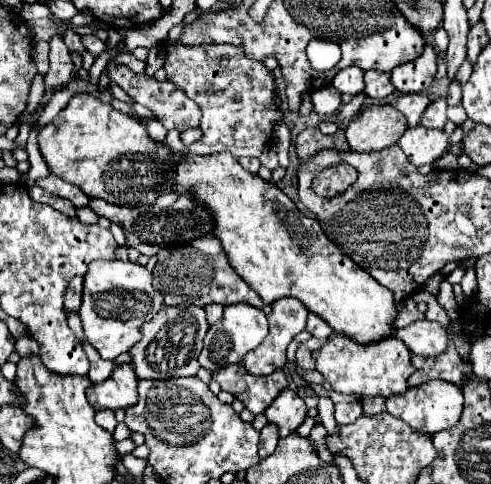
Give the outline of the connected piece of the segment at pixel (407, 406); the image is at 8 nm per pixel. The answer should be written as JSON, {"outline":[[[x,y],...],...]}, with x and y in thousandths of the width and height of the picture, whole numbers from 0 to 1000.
{"outline":[[[904,787],[859,791],[851,800],[835,800],[819,816],[794,816],[786,824],[786,849],[794,857],[819,866],[839,886],[847,886],[855,895],[872,895],[872,899],[884,899],[884,895],[912,886],[912,882],[925,882],[941,857],[941,841],[945,841],[941,804],[929,800],[925,791],[904,791]]]}

